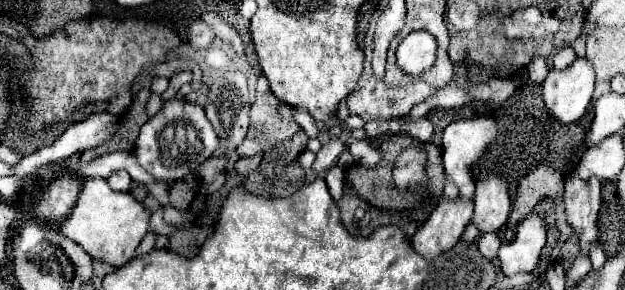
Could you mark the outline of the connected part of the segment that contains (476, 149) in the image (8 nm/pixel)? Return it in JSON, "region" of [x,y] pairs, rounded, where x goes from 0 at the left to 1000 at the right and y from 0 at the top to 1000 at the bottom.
{"region":[[[765,397],[755,410],[736,410],[720,424],[710,445],[710,472],[707,472],[707,514],[710,514],[710,583],[714,603],[723,617],[723,631],[730,631],[736,679],[739,686],[755,686],[758,679],[758,617],[755,617],[755,569],[774,534],[774,521],[790,493],[797,466],[797,431],[790,403],[778,403],[778,397]]]}

